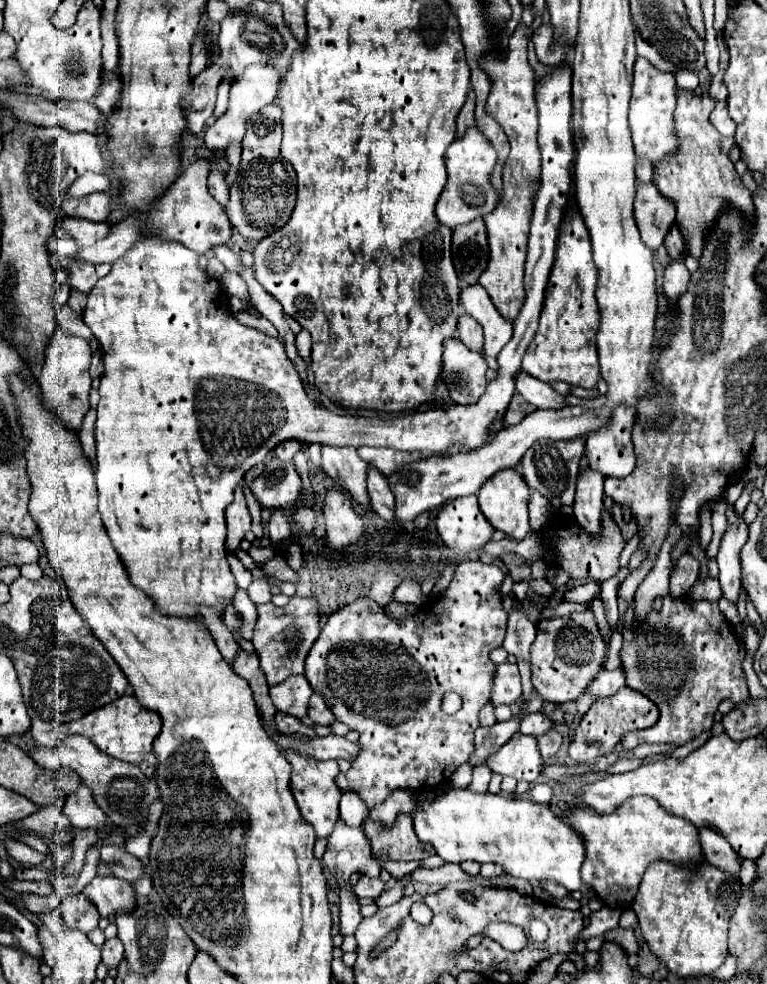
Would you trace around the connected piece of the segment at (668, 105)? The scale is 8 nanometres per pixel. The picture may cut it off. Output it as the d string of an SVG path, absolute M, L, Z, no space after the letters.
M637 58L633 76L633 98L629 108L629 126L637 156L647 156L651 162L655 162L663 154L675 152L679 140L673 136L671 130L673 110L675 110L675 76L657 70L647 58Z

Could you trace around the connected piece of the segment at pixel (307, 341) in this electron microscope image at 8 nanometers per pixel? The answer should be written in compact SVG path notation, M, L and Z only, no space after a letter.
M301 330L301 332L297 334L295 346L297 346L297 354L299 354L303 360L307 360L309 354L311 354L311 336L309 336L307 330Z

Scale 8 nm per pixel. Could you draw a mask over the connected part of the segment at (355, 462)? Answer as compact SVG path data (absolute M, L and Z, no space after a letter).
M323 446L321 450L321 470L335 480L339 488L351 494L351 498L363 506L367 518L377 514L371 510L371 498L367 492L367 470L369 466L357 456L357 450L351 446L333 448Z

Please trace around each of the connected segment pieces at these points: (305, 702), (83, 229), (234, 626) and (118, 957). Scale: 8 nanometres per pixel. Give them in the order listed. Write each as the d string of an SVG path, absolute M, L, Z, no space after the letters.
M291 676L285 682L271 688L271 700L277 712L291 714L293 718L307 718L309 712L309 698L313 690L305 676Z
M65 218L61 226L73 236L77 244L95 244L97 240L105 238L111 230L107 222L91 222L83 218Z
M227 606L223 610L221 622L229 632L241 632L241 628L243 628L243 616L239 614L239 610L235 606Z
M111 938L111 940L105 940L103 944L103 956L101 956L101 962L107 966L107 968L117 968L119 962L123 960L123 944L119 938Z

